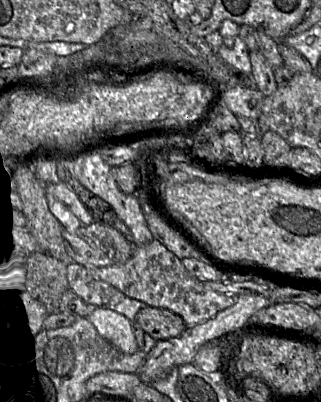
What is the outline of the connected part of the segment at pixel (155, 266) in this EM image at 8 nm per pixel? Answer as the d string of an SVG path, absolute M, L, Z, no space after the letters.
M156 239L135 246L131 257L123 264L86 268L126 296L140 300L146 305L166 308L178 314L187 326L210 319L219 311L231 306L236 298L206 287L204 281L193 276L185 268L182 260Z

